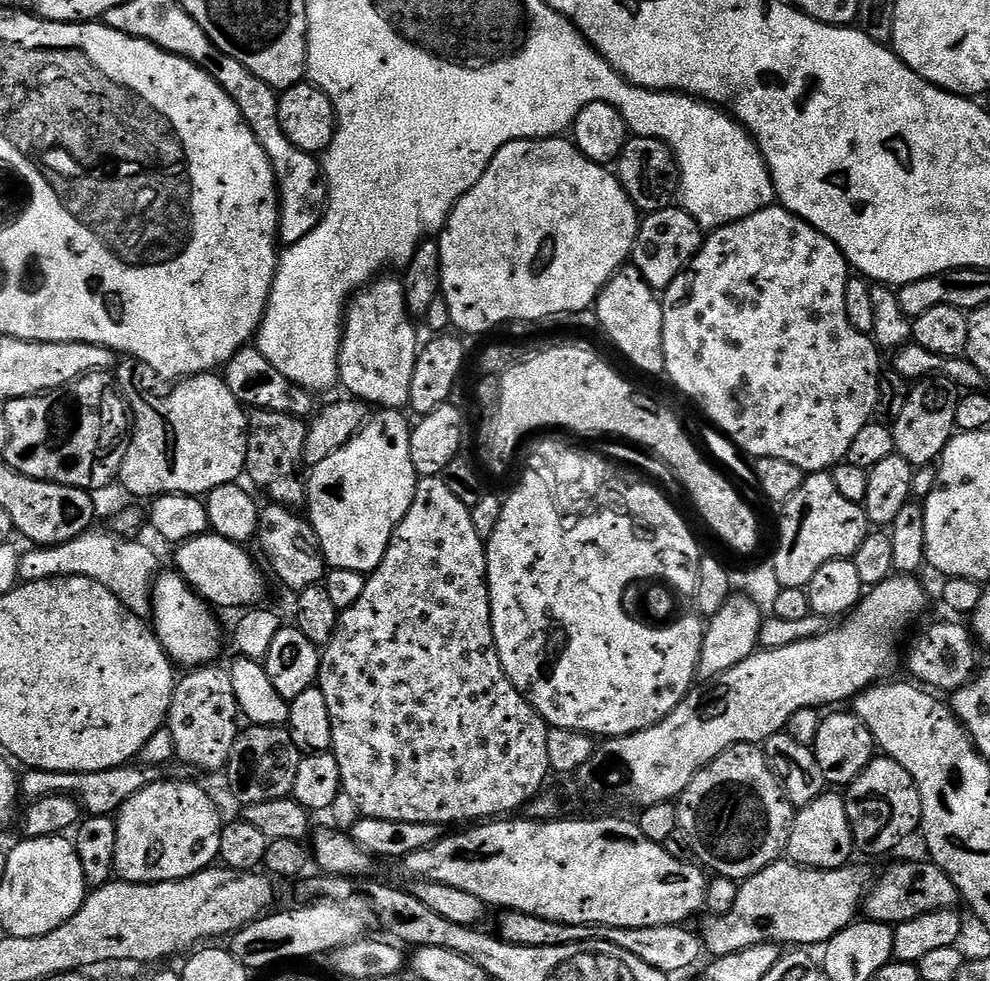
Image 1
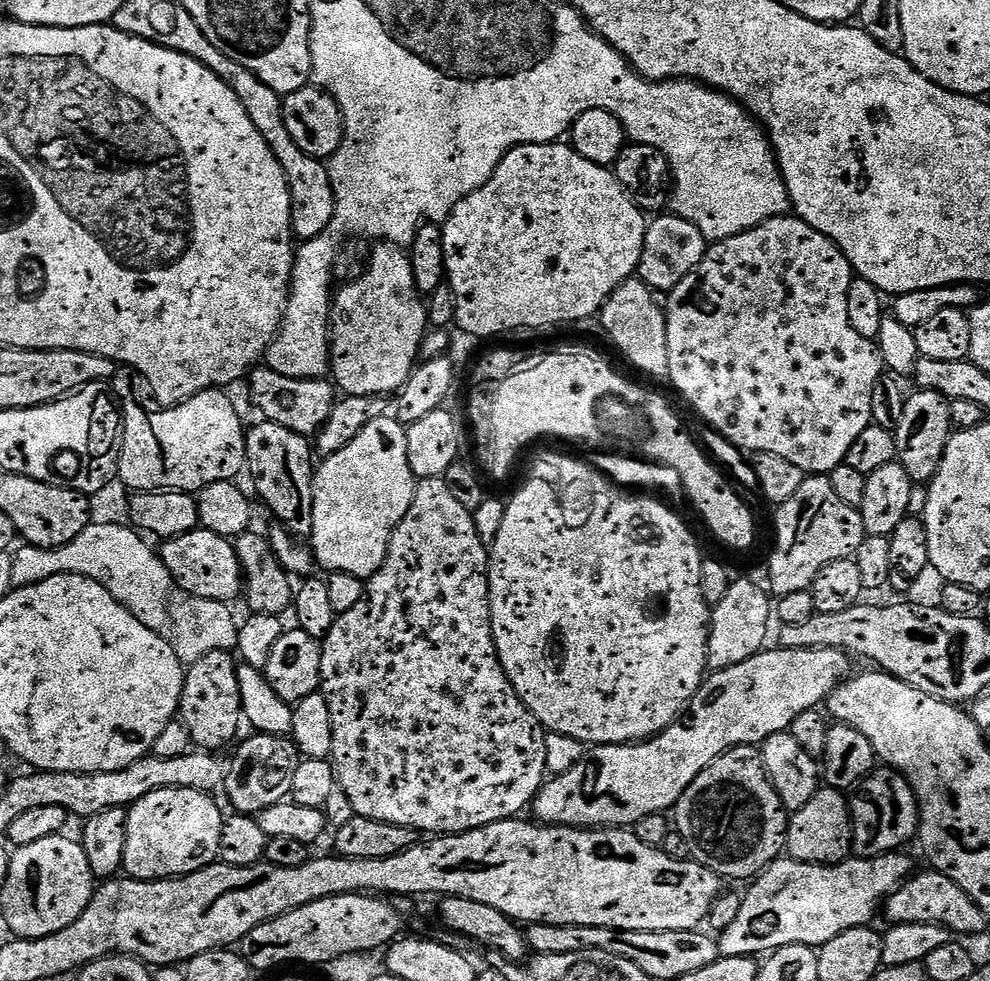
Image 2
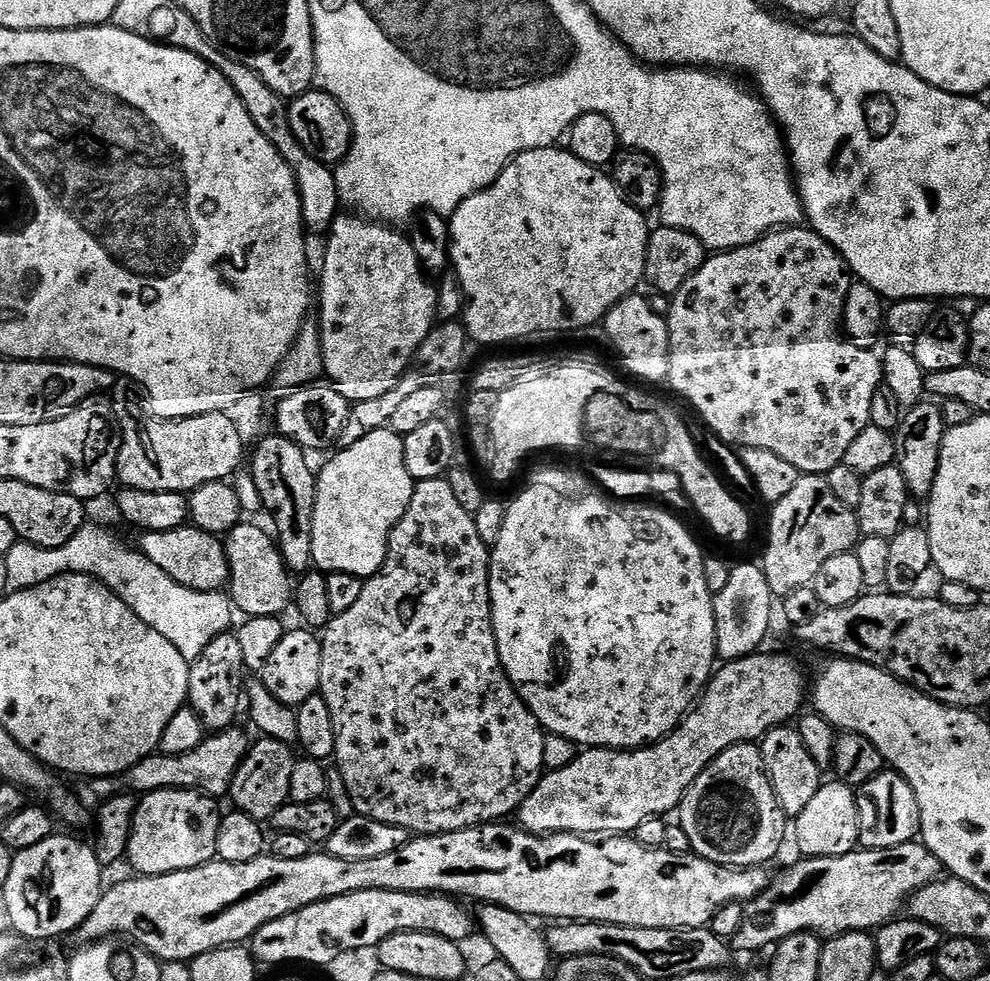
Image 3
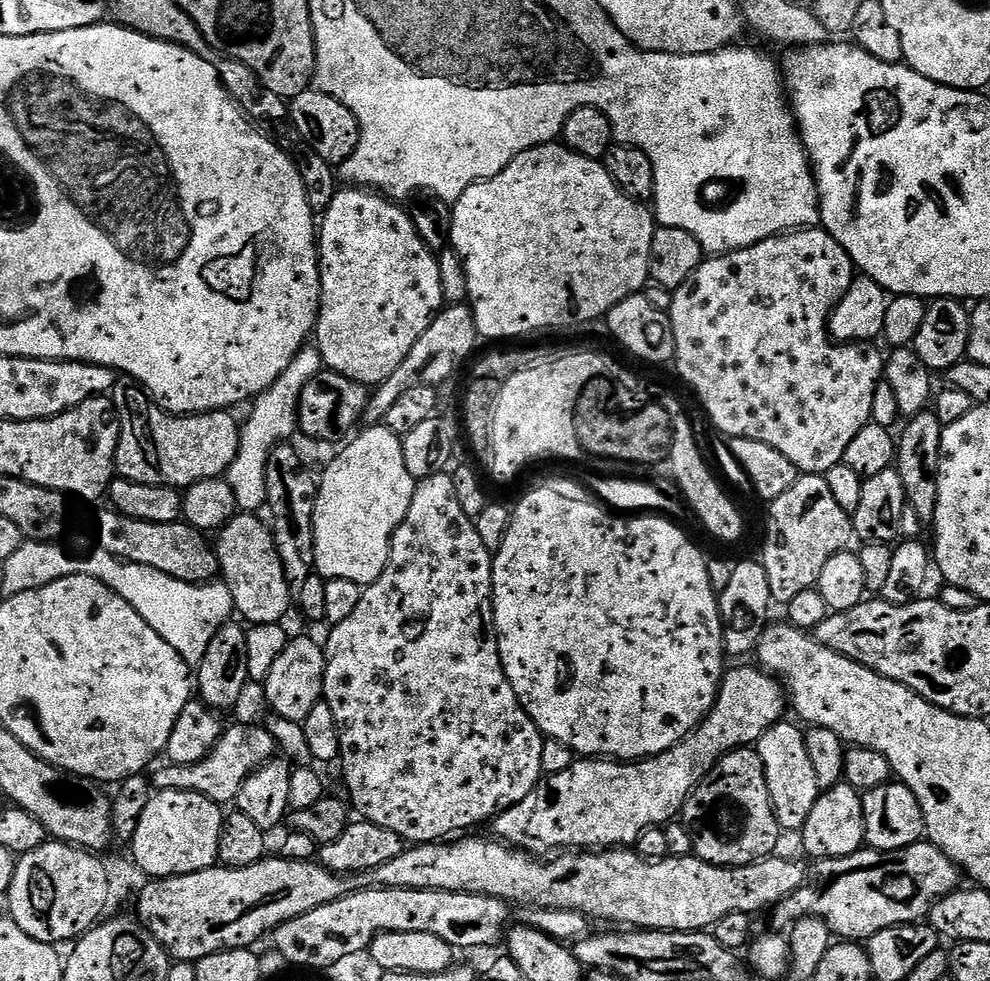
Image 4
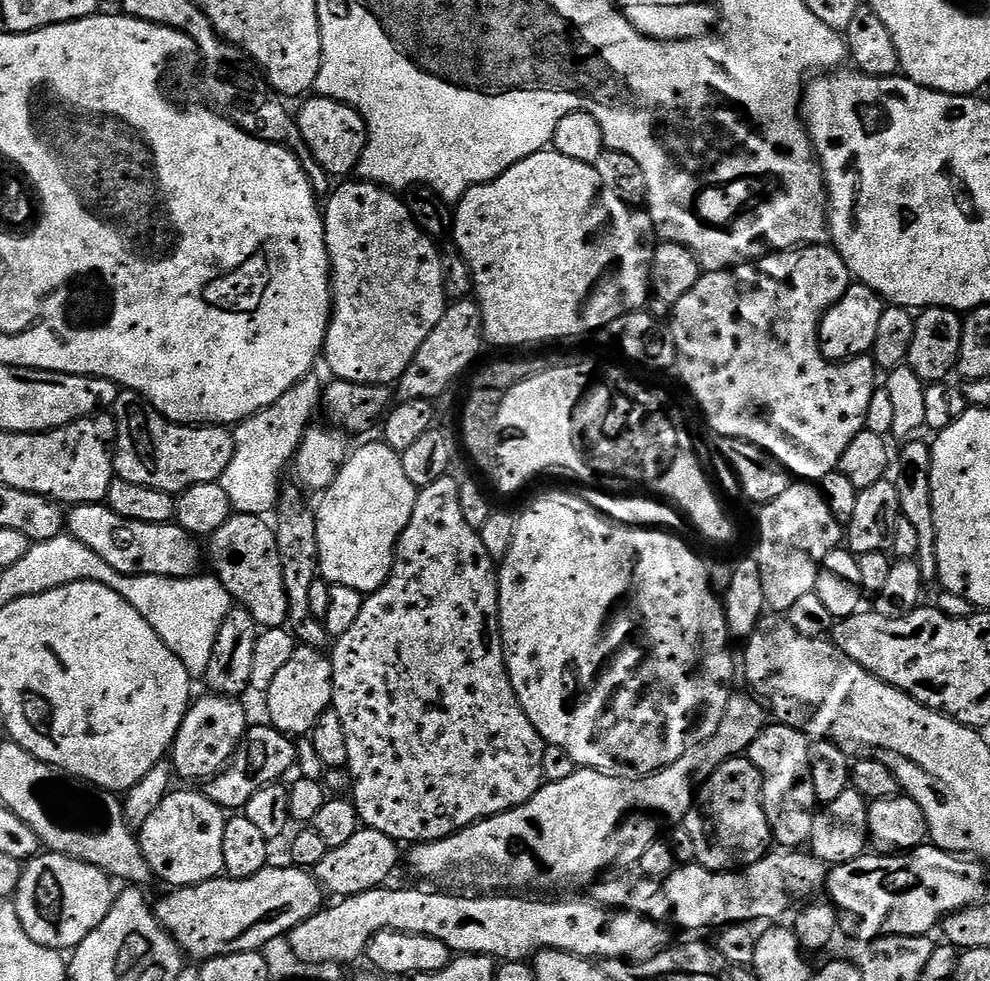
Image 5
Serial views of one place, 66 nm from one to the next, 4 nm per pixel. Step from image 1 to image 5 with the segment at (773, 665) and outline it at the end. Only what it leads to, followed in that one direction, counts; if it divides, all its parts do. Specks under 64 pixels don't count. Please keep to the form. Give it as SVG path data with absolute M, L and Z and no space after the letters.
M737 691L734 695L732 695L732 697L730 698L730 700L728 702L728 705L726 706L726 712L724 714L722 714L722 720L720 722L718 722L718 726L716 727L716 729L713 730L713 732L707 738L701 739L699 742L693 744L692 747L687 748L682 753L682 755L680 755L678 757L677 760L674 760L674 761L670 762L669 764L665 765L664 768L657 768L655 772L646 772L646 773L643 773L643 774L632 774L632 775L636 775L636 776L611 776L613 773L611 771L608 771L608 770L601 770L599 768L581 768L581 767L577 767L566 778L562 778L561 780L550 780L550 781L541 783L539 790L537 790L535 792L535 794L533 794L532 797L529 798L526 801L525 804L519 804L517 806L517 808L512 808L512 809L509 810L509 812L499 812L498 815L496 815L496 816L488 816L485 820L477 820L476 823L472 824L470 827L461 828L460 831L454 832L454 833L452 833L452 835L447 836L446 838L442 838L441 840L433 840L431 844L418 844L418 845L415 845L415 847L413 847L411 849L411 851L409 851L409 852L412 852L412 853L409 854L409 856L408 856L408 853L407 853L406 864L407 864L407 860L408 860L409 866L412 867L413 870L416 871L417 874L420 875L420 876L461 876L462 879L469 880L469 882L472 883L474 887L476 887L476 888L473 888L473 889L476 889L476 890L528 890L528 889L524 889L524 888L530 887L531 884L538 883L539 880L572 880L572 879L575 878L575 876L596 876L597 875L596 877L599 877L601 874L604 874L604 873L599 874L599 872L604 872L604 871L607 870L607 868L614 867L615 864L619 862L619 860L624 860L624 859L627 858L627 856L632 856L632 858L638 858L642 854L642 850L646 850L646 846L650 846L650 842L652 840L657 839L657 836L658 836L659 832L656 832L656 831L659 830L660 823L662 823L663 820L672 820L672 821L668 821L668 822L683 821L683 820L680 820L680 819L682 819L683 816L686 815L688 811L690 813L693 811L694 804L693 804L692 799L693 799L694 793L697 791L697 789L699 789L700 785L705 784L705 782L708 781L708 779L711 778L711 776L714 774L714 770L718 770L718 766L720 764L726 763L726 761L731 760L732 757L734 757L734 756L738 756L738 755L747 753L748 747L754 742L754 738L758 738L758 734L760 733L760 731L762 731L763 728L766 727L766 719L764 720L764 712L765 712L765 716L766 716L765 705L763 703L761 703L761 701L759 699L757 699L757 697L755 695L749 694L747 691L744 691L744 692Z

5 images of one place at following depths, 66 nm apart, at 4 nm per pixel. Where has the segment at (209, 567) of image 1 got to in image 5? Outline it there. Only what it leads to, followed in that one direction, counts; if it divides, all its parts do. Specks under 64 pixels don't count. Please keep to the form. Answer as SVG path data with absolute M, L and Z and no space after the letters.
M104 502L78 504L67 513L66 532L122 574L192 578L199 573L196 572L200 568L200 548L196 545L199 543L175 522L134 522L130 518L122 518Z

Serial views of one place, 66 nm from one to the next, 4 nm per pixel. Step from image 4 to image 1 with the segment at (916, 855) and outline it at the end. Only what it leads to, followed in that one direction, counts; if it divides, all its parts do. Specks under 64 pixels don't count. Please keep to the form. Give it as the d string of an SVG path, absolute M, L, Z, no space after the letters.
M777 862L764 868L758 874L749 876L740 884L738 898L734 902L734 910L730 914L709 919L702 931L702 939L707 951L713 957L734 954L738 950L746 950L759 944L779 944L781 946L808 946L804 944L827 944L834 934L841 932L847 924L853 923L861 911L866 889L870 884L868 872L864 868L845 866L834 870L821 868L801 868L791 862Z

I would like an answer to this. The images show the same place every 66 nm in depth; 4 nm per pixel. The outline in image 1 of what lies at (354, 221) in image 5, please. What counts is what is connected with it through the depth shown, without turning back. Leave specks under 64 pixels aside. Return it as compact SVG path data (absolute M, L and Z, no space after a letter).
M377 279L368 285L351 301L346 312L344 334L340 342L340 379L341 385L349 388L351 395L363 400L369 406L380 410L400 410L410 398L410 386L414 382L414 366L416 365L416 324L406 304L404 285L399 279Z

